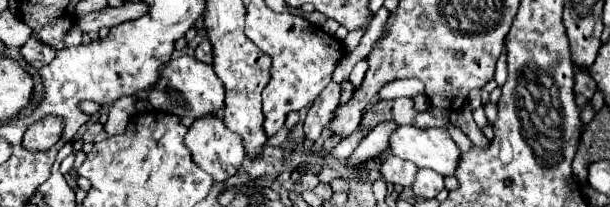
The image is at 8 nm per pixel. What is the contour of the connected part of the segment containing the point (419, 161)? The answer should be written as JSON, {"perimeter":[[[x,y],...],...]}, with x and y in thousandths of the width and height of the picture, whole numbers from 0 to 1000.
{"perimeter":[[[654,609],[641,647],[641,734],[687,812],[707,812],[726,850],[743,850],[752,802],[752,715],[733,618]]]}

